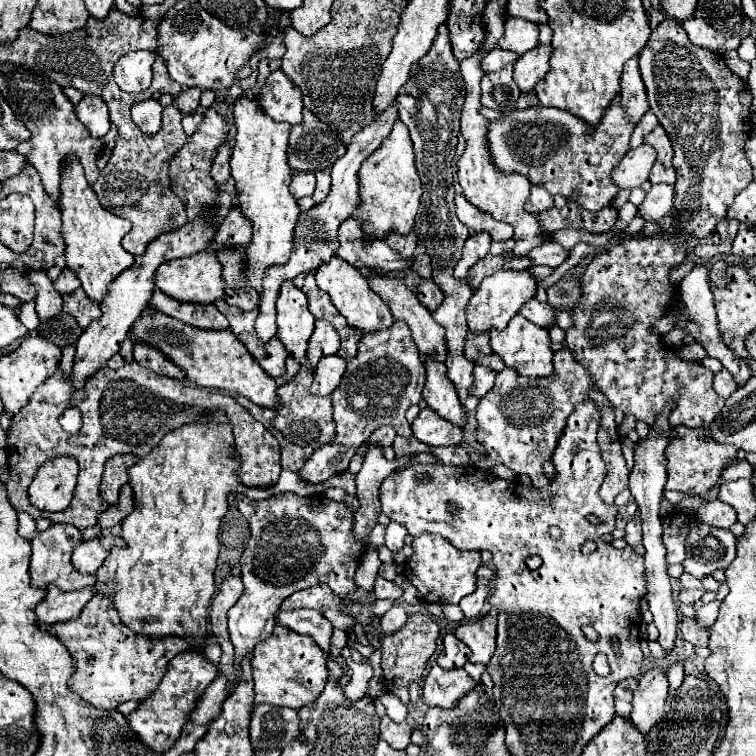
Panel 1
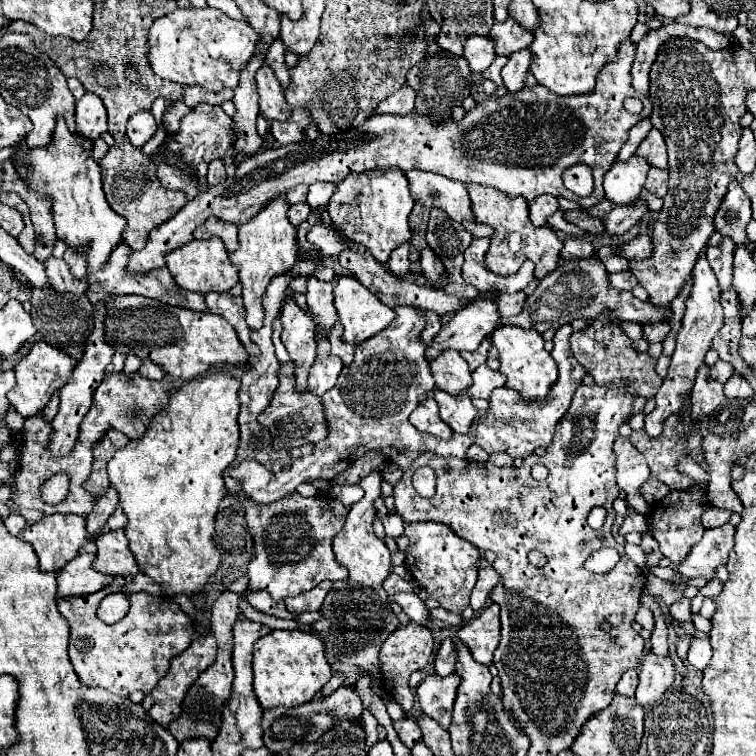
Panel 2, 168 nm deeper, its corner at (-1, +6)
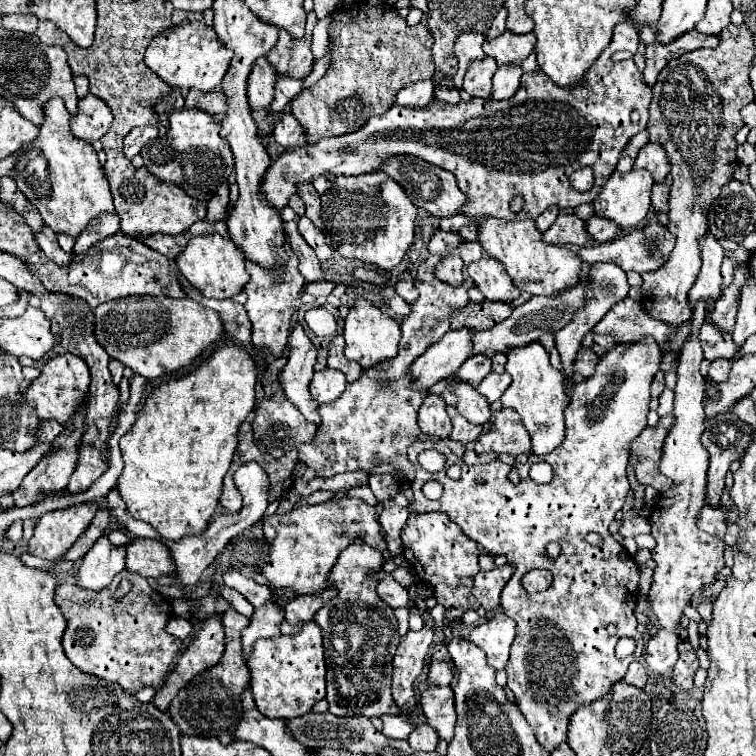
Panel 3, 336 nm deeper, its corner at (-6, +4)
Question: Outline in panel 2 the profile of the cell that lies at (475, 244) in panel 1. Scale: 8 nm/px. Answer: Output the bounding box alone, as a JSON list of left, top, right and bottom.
[463,237,533,293]

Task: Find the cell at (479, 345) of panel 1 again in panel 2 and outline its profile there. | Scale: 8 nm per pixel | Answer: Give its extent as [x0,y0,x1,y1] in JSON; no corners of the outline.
[463,339,491,371]

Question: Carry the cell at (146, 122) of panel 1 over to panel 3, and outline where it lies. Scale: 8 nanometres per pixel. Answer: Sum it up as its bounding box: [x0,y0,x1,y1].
[124,127,158,159]

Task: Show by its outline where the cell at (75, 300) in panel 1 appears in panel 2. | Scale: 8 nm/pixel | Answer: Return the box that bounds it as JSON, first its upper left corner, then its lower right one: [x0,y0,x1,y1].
[45,257,87,295]

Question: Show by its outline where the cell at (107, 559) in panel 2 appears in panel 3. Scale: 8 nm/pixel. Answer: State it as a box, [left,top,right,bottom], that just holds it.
[124,539,176,577]

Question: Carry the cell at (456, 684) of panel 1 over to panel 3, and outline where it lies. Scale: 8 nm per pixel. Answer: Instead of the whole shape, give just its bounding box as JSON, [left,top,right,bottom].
[420,687,456,741]

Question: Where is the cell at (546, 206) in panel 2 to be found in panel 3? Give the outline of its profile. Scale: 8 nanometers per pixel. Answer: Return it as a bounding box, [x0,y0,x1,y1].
[536,205,558,233]

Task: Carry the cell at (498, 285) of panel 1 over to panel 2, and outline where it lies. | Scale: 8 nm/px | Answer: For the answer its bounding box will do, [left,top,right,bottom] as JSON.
[425,299,497,359]

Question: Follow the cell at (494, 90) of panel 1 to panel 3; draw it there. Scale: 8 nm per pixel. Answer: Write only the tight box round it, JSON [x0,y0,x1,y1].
[462,57,498,99]

